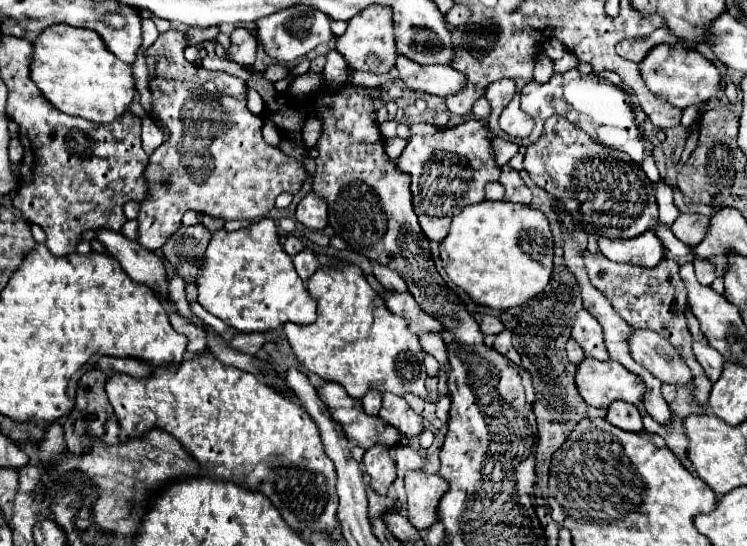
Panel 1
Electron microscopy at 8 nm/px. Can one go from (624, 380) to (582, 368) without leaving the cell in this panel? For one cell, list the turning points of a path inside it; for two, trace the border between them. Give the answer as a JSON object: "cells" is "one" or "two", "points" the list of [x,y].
{"cells":"one","points":[[601,380]]}

